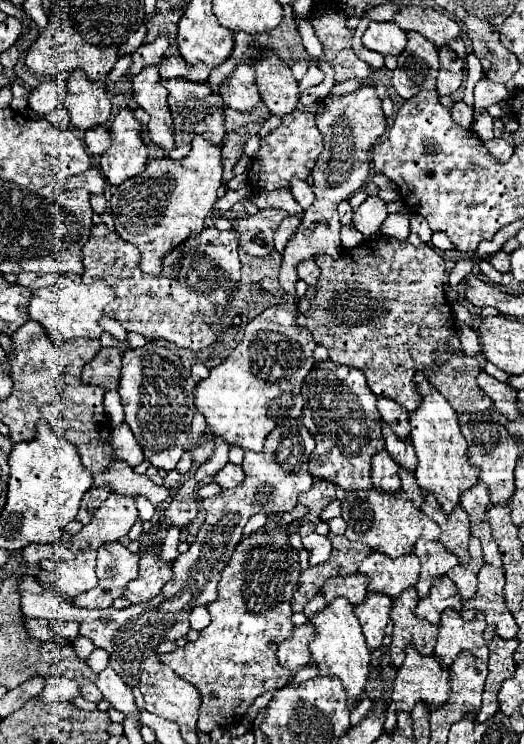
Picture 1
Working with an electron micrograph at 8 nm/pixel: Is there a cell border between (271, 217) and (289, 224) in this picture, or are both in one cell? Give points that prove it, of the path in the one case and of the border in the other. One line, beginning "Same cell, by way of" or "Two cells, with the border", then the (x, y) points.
Two cells, with the border (275, 248), (275, 233), (278, 231), (278, 228), (280, 227), (282, 220), (284, 220), (284, 218), (286, 218), (286, 216), (289, 215)

